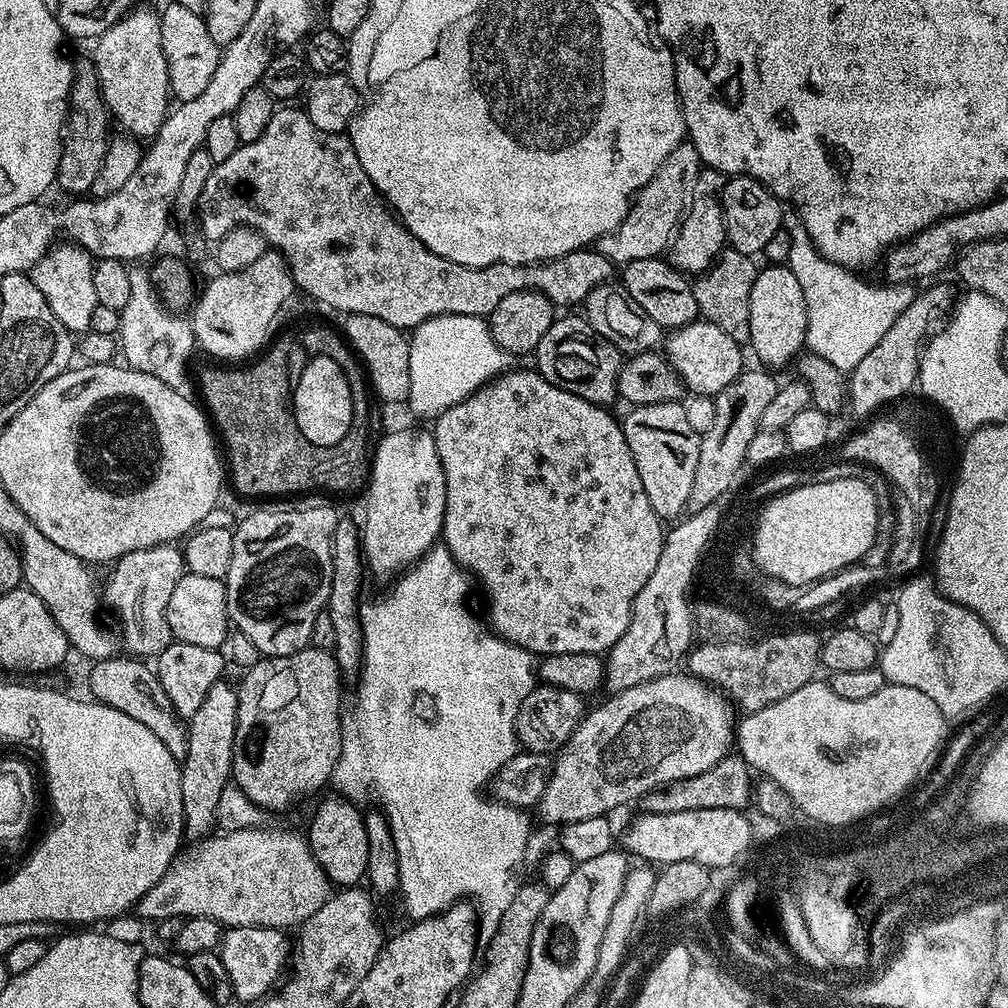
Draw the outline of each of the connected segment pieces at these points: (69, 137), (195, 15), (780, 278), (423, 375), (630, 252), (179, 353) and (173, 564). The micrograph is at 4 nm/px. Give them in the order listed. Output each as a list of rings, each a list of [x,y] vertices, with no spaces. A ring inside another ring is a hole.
[[[88,58],[80,61],[77,59],[74,64],[68,123],[64,129],[64,145],[60,148],[60,165],[56,171],[56,184],[62,191],[76,192],[72,194],[91,193],[94,178],[98,178],[98,170],[102,170],[102,158],[106,158],[110,139],[108,124],[108,107],[104,105],[100,93],[96,65]]]
[[[168,2],[164,12],[159,13],[160,33],[162,34],[162,50],[166,54],[168,81],[172,87],[171,95],[177,101],[193,100],[206,90],[210,78],[214,78],[214,70],[218,70],[221,45],[210,38],[210,30],[206,30],[203,15],[194,10],[186,10],[186,6],[178,6]]]
[[[768,264],[757,271],[750,290],[748,339],[750,348],[756,351],[757,358],[761,360],[759,363],[768,370],[777,370],[783,364],[791,365],[801,355],[808,339],[806,298],[802,294],[802,286],[798,286],[798,278],[794,278],[785,265]]]
[[[445,314],[430,318],[411,329],[408,349],[410,394],[406,408],[429,418],[439,416],[447,405],[462,402],[506,368],[506,353],[493,342],[487,319],[483,316]]]
[[[685,142],[670,150],[666,162],[646,182],[646,186],[636,193],[632,205],[628,207],[626,218],[601,240],[597,240],[594,248],[614,266],[623,266],[630,262],[638,262],[638,258],[654,258],[669,251],[670,245],[680,227],[680,221],[692,202],[692,192],[696,189],[698,174],[702,161],[698,150],[690,142]]]
[[[144,266],[133,267],[130,271],[130,302],[120,312],[120,330],[118,348],[124,357],[127,367],[138,370],[142,374],[154,374],[166,386],[177,390],[183,389],[188,380],[188,359],[192,356],[192,348],[197,347],[192,333],[192,325],[183,315],[169,310],[161,300],[153,277]]]
[[[175,543],[150,546],[126,554],[111,568],[112,577],[102,596],[120,623],[118,636],[123,647],[125,644],[136,658],[159,658],[162,650],[174,642],[170,622],[166,622],[166,605],[174,586],[178,586],[178,578],[186,571],[183,551]]]

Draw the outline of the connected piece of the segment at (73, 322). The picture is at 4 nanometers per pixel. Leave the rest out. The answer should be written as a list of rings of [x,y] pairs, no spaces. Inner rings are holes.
[[[60,242],[30,269],[34,286],[42,290],[42,298],[46,298],[50,310],[54,310],[54,318],[58,318],[58,322],[62,322],[62,326],[73,334],[87,333],[92,326],[97,305],[94,298],[93,263],[93,256],[85,248],[79,248],[71,242]]]

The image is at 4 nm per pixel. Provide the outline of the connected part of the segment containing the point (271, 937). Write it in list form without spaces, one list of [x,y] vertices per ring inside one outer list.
[[[229,928],[220,937],[218,955],[230,978],[232,995],[238,1001],[263,1000],[281,983],[280,971],[288,960],[288,940],[278,928]]]

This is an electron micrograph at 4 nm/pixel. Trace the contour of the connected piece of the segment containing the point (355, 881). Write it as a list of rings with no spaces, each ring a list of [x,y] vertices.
[[[339,794],[331,795],[317,806],[308,824],[306,839],[329,881],[340,888],[351,888],[359,885],[367,874],[365,813],[359,812],[353,801]]]

